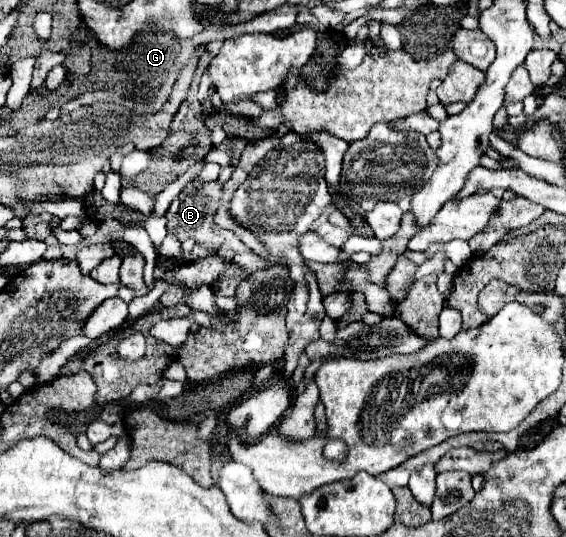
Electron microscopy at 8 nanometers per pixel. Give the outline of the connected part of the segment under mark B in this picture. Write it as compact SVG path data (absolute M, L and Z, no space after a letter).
M220 182L188 184L168 208L168 230L174 230L180 240L194 238L196 244L216 250L220 238L210 230L222 196Z

